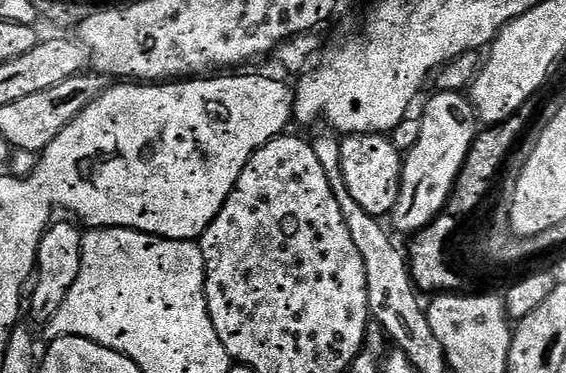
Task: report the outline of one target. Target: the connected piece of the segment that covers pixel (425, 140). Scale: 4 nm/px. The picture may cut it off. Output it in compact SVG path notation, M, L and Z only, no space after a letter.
M436 92L419 115L422 133L418 144L403 155L404 172L400 177L398 204L394 204L391 229L403 236L417 234L444 211L444 205L456 183L458 172L466 160L478 133L478 115L472 99L464 92Z

